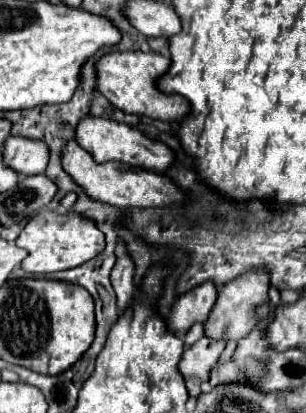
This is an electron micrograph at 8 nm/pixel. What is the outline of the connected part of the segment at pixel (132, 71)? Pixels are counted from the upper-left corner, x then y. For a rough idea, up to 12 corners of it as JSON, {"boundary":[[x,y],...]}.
{"boundary":[[113,51],[97,89],[125,113],[179,123],[185,97],[157,89],[161,53]]}

